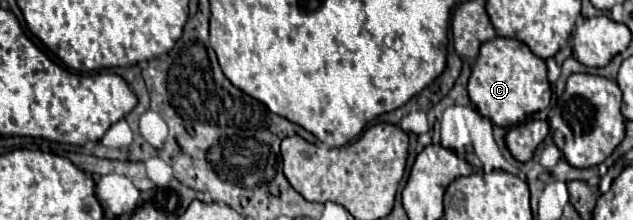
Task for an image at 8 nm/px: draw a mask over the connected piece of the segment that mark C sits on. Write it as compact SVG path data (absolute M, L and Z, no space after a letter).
M494 37L480 47L476 65L468 81L468 95L476 111L488 117L498 127L522 123L526 117L542 111L550 103L550 83L546 77L546 63L536 57L528 45L510 37Z

